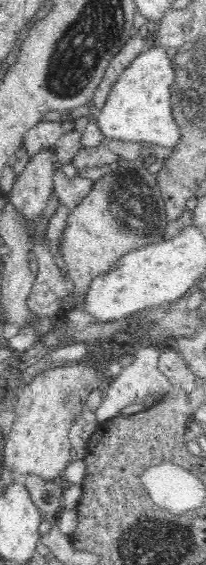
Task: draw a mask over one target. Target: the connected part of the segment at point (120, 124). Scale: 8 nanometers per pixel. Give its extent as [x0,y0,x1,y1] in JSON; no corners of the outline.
[98,47,181,148]

